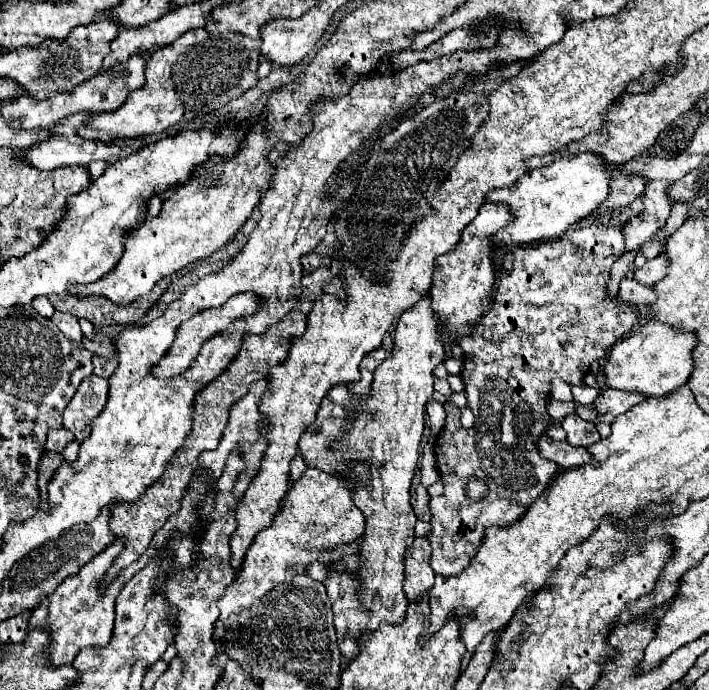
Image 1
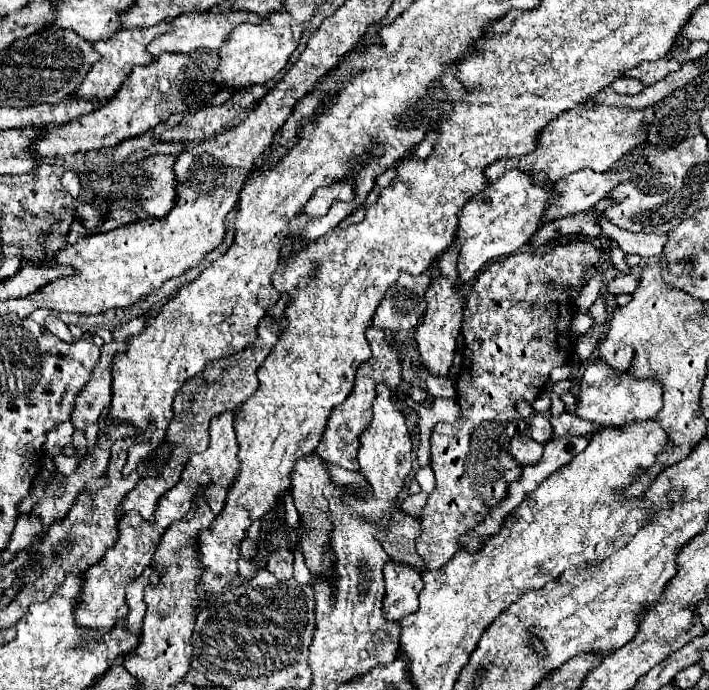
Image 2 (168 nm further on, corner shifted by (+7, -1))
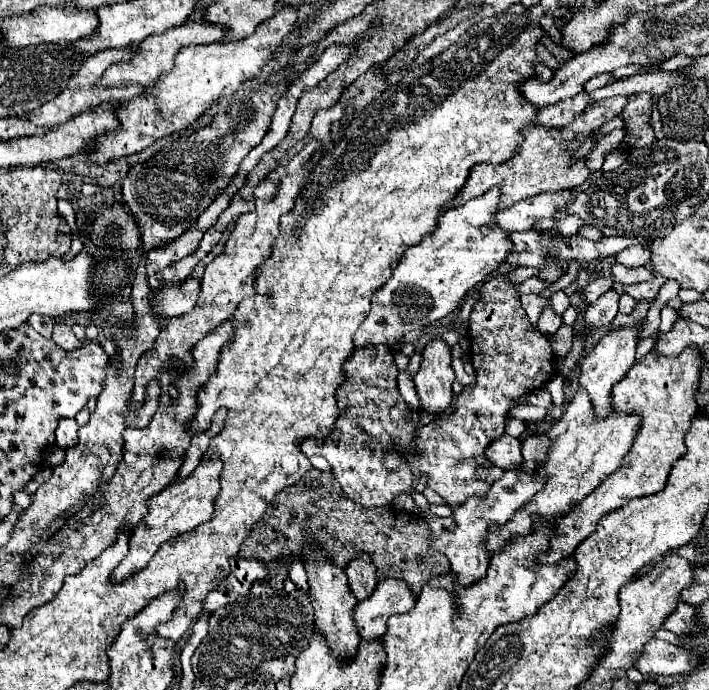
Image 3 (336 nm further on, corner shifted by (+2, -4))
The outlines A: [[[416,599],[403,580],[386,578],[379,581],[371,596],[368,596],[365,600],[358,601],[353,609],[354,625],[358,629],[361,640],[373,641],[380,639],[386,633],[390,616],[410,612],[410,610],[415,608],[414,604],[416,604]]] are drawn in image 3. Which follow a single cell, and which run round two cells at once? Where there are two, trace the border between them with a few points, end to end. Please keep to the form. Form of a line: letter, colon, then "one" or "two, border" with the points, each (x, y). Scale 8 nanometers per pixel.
A: one

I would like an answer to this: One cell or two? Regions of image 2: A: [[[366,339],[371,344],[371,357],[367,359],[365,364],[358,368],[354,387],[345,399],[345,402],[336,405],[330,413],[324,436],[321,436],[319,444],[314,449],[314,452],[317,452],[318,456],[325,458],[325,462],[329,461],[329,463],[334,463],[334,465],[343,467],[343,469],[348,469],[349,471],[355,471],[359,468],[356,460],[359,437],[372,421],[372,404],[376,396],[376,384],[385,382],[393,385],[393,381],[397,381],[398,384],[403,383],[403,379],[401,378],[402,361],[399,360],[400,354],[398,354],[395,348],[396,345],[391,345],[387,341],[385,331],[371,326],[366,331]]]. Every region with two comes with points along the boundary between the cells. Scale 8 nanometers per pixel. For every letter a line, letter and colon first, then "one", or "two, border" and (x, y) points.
A: one

